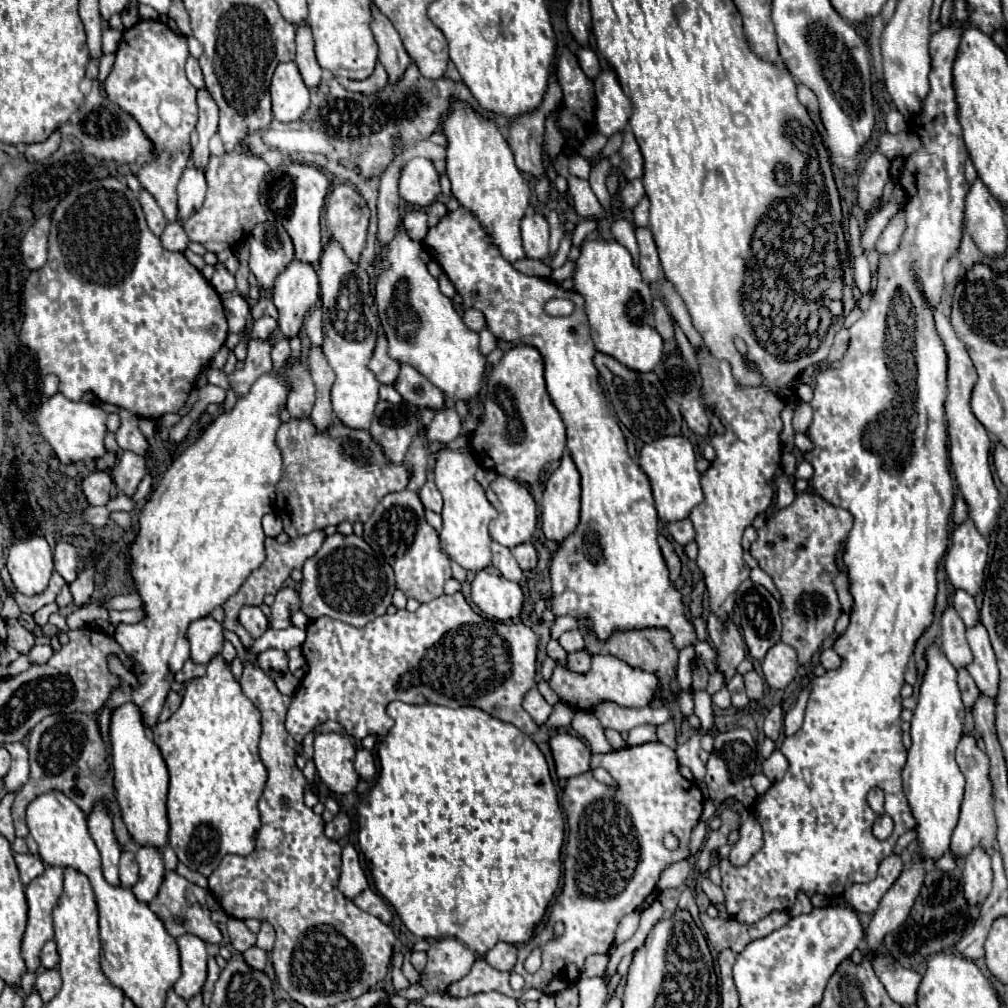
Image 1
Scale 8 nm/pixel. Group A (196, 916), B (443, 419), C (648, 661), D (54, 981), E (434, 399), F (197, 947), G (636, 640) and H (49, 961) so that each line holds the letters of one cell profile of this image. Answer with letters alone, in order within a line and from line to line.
A
B
C G
D
E
F
H

